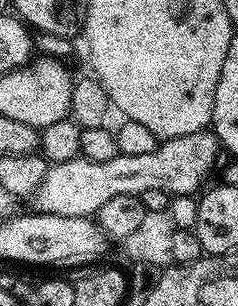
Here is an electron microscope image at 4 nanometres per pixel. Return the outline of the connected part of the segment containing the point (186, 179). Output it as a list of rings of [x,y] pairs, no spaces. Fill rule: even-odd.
[[[207,130],[161,141],[160,147],[150,154],[119,155],[112,158],[112,162],[88,162],[79,158],[50,164],[44,180],[33,192],[33,207],[44,214],[60,214],[64,218],[93,217],[100,206],[104,206],[108,198],[116,198],[116,194],[140,196],[146,190],[155,189],[177,198],[189,192],[197,193],[207,183],[205,180],[209,178],[218,160],[218,152],[218,138],[213,131]]]

